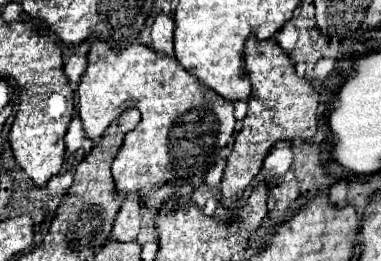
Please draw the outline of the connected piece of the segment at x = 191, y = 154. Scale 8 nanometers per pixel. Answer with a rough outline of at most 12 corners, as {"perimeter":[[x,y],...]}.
{"perimeter":[[94,42],[78,114],[94,144],[142,120],[116,192],[176,210],[234,130],[234,106],[172,56]]}

